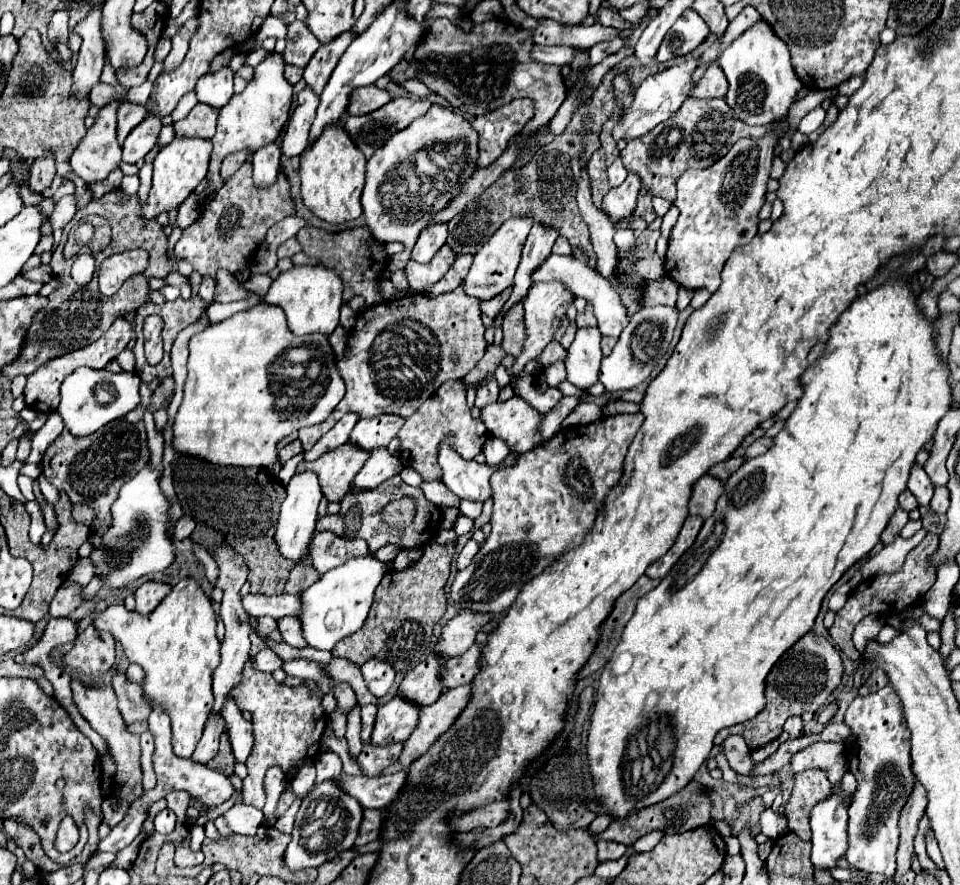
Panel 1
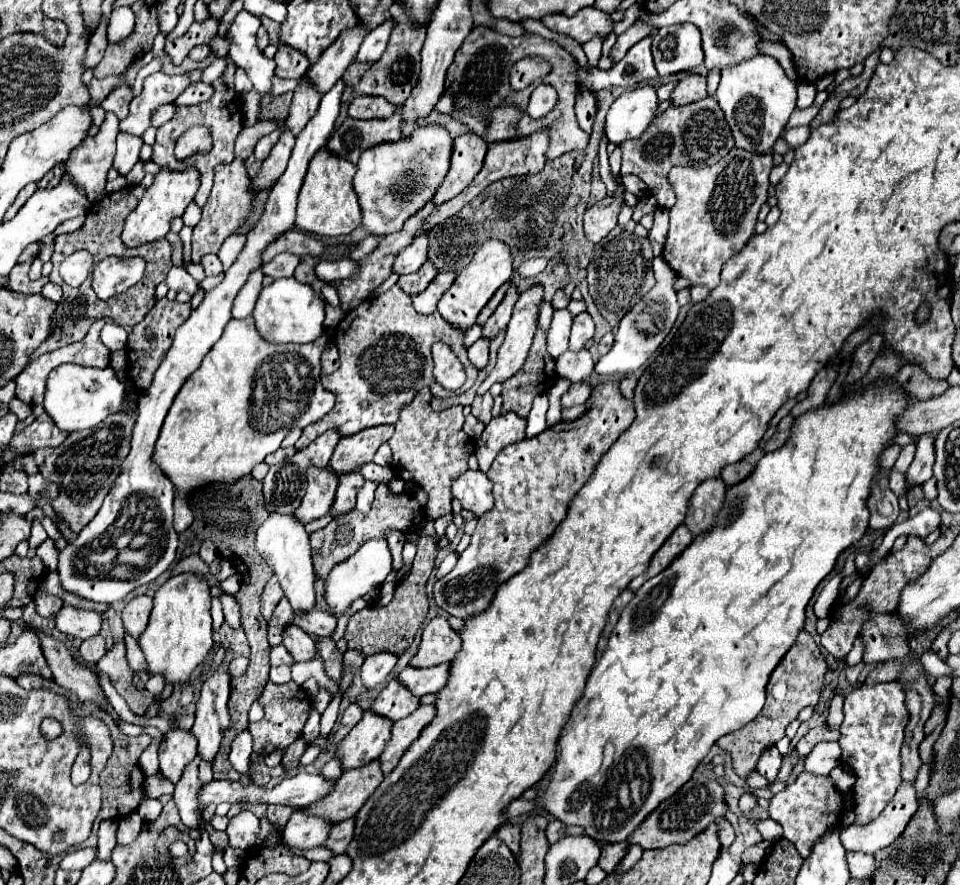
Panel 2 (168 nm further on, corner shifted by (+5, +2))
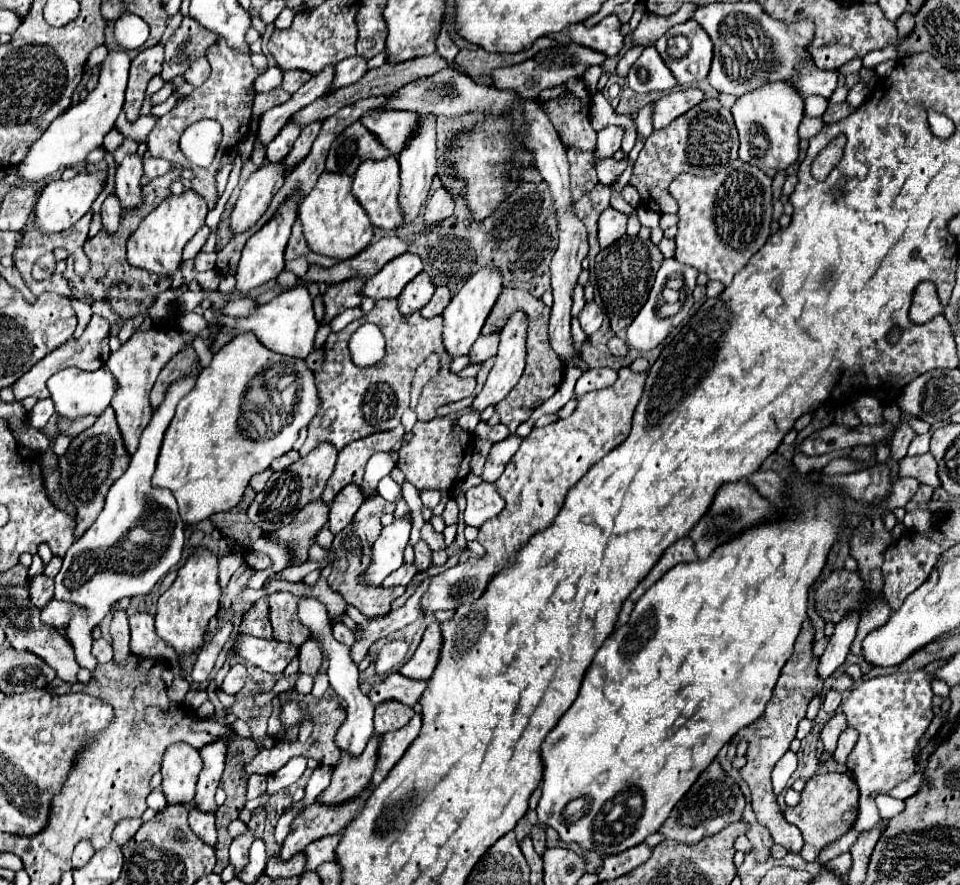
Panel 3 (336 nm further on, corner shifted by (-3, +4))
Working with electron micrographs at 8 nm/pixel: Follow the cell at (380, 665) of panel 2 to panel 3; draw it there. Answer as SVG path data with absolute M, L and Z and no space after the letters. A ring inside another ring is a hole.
M393 640L389 644L385 644L381 648L381 652L377 654L377 660L375 660L375 668L377 668L377 674L379 676L385 676L393 670L397 670L401 664L403 664L403 658L407 654L407 642L405 640Z

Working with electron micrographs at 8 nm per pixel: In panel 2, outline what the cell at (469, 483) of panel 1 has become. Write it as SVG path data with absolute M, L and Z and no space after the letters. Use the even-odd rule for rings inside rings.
M467 470L453 482L453 496L461 502L465 510L471 510L479 518L493 508L491 486L491 480L483 472Z

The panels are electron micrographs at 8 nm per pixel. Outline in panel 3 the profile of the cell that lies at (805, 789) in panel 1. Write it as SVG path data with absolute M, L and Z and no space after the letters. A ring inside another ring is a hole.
M817 774L811 780L807 780L801 800L797 806L787 806L785 808L785 818L795 824L801 834L803 834L803 848L801 848L801 858L807 862L817 862L819 852L835 842L839 836L843 836L847 830L851 830L855 818L857 818L857 802L859 802L859 788L857 784L845 776L845 774Z

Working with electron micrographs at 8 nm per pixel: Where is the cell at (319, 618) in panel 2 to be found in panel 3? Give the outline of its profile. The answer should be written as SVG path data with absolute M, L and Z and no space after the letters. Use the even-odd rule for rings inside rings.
M337 622L337 624L335 624L335 638L339 638L339 642L343 642L343 644L347 644L347 646L353 646L353 642L355 642L353 632L351 632L343 622Z

